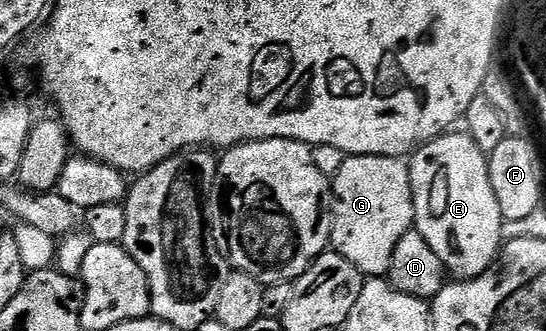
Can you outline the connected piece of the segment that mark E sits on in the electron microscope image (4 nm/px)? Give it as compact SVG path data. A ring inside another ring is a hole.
M451 130L417 149L409 166L410 185L414 195L414 228L424 234L424 242L436 250L436 255L440 257L440 262L444 262L451 277L471 280L487 272L498 259L504 243L504 221L500 214L500 202L496 202L496 190L492 190L487 153L482 152L465 131Z

